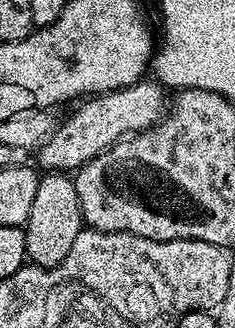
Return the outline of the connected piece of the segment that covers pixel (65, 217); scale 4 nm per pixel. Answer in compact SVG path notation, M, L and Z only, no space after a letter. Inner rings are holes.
M46 172L38 181L36 199L28 214L26 229L26 259L40 268L55 268L72 250L72 242L84 231L82 207L76 194L76 186L69 175L60 172Z

